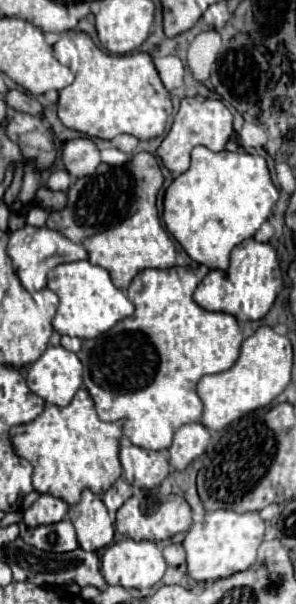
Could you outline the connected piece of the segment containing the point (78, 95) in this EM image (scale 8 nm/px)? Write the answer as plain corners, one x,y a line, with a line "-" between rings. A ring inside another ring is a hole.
75,29
61,35
53,53
75,73
75,81
59,91
57,113
63,125
99,139
113,139
115,135
129,133
147,141
163,135
173,105
149,53
135,51
129,55
109,55
101,51
87,33

